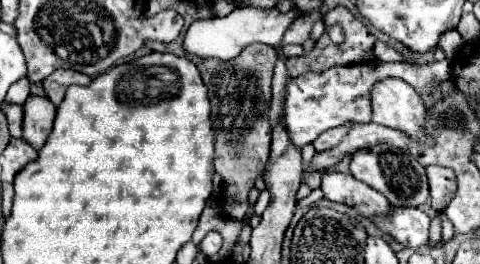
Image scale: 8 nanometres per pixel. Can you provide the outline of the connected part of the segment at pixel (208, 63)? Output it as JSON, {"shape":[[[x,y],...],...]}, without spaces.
{"shape":[[[249,44],[233,60],[191,58],[209,90],[211,100],[211,124],[215,130],[215,172],[223,178],[223,190],[227,198],[221,198],[221,206],[231,200],[229,218],[241,220],[247,212],[247,192],[255,184],[255,178],[263,174],[269,150],[271,150],[271,126],[269,126],[269,100],[271,80],[279,54],[267,44]]]}

